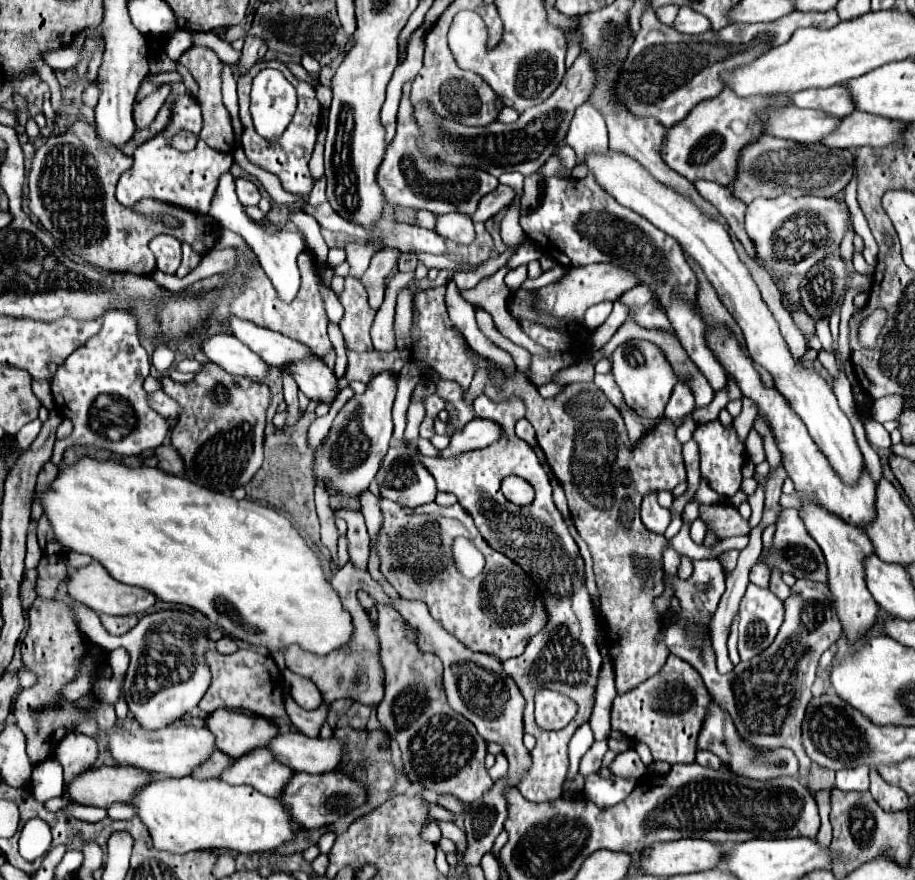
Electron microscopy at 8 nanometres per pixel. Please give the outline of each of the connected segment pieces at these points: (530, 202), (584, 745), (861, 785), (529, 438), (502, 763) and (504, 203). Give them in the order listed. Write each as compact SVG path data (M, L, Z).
M530 175L524 181L524 193L522 193L522 199L520 199L522 211L536 207L538 197L540 197L540 175Z
M586 721L584 725L578 727L578 731L574 733L570 747L568 747L568 755L570 755L570 771L568 771L568 779L572 779L578 773L578 763L582 759L582 755L590 749L590 745L594 743L594 733L590 729L590 723Z
M868 767L842 769L836 773L836 787L840 791L868 791Z
M520 419L516 423L516 435L520 439L524 439L526 443L536 443L536 433L534 433L534 427L526 421L526 419Z
M498 753L498 755L496 755L496 763L494 763L494 767L492 767L488 773L490 773L490 777L492 777L494 781L498 781L500 777L506 775L506 771L508 771L508 761L506 761L506 757L504 757L502 753Z
M498 185L492 193L488 193L488 195L480 201L476 213L472 215L472 221L488 221L488 219L494 217L498 211L502 211L504 207L508 207L508 205L514 201L514 197L516 197L516 191L514 191L512 187L508 187L508 185Z

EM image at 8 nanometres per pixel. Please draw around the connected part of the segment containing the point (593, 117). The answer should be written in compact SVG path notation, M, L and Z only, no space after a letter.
M582 103L574 113L570 123L566 143L576 151L576 157L582 159L588 151L606 151L608 149L608 131L602 113L590 103Z

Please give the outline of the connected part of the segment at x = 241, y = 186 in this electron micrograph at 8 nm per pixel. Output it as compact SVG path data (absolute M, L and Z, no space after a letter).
M236 179L236 193L238 193L238 199L242 205L258 205L260 201L260 193L258 193L258 187L248 181L248 179Z

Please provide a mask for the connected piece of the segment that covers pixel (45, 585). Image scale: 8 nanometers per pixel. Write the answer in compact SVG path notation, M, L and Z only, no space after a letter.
M42 555L36 571L38 571L36 595L42 599L54 599L58 585L68 575L68 567L66 567L62 555Z

